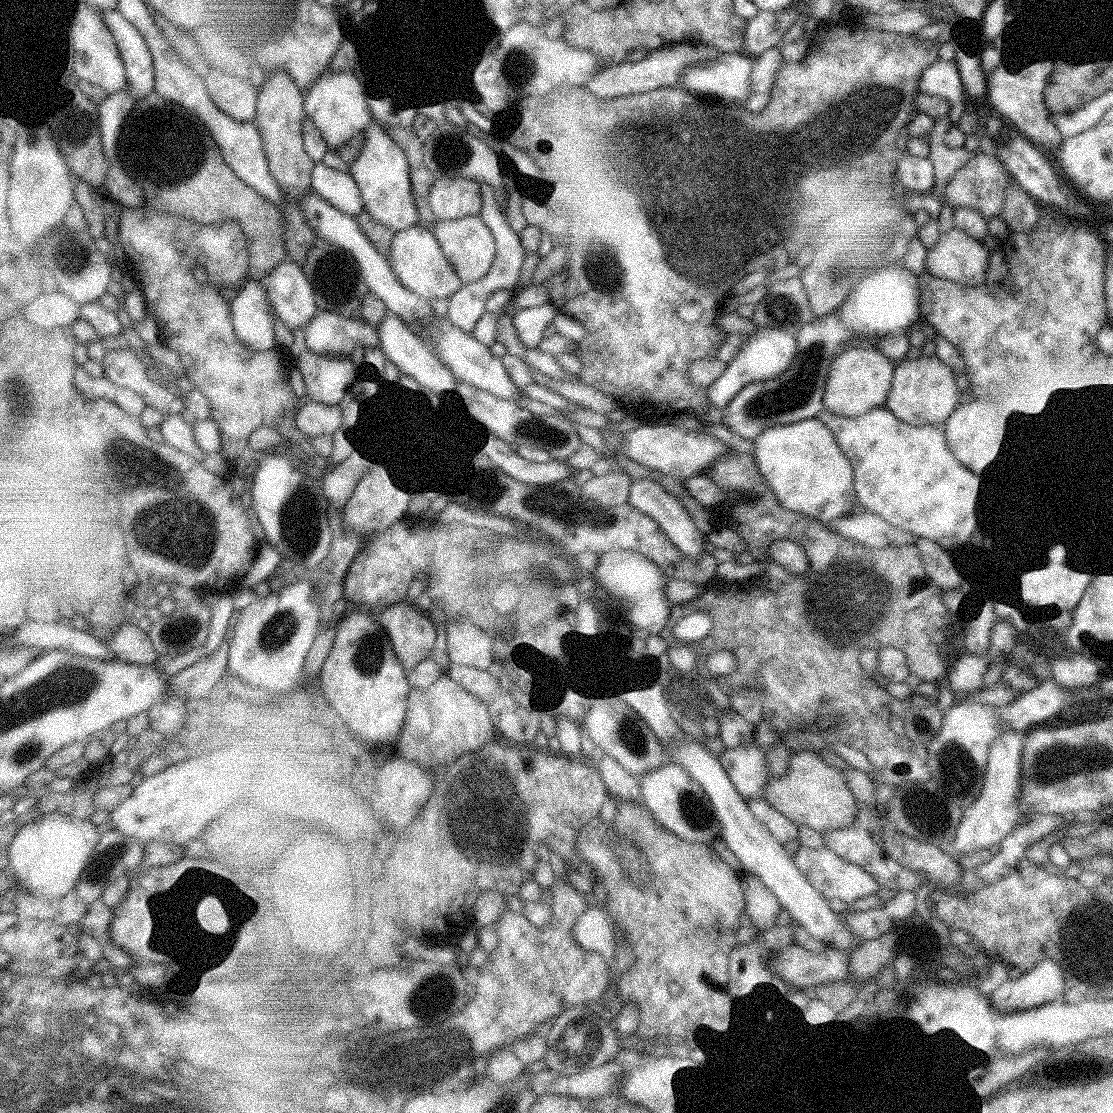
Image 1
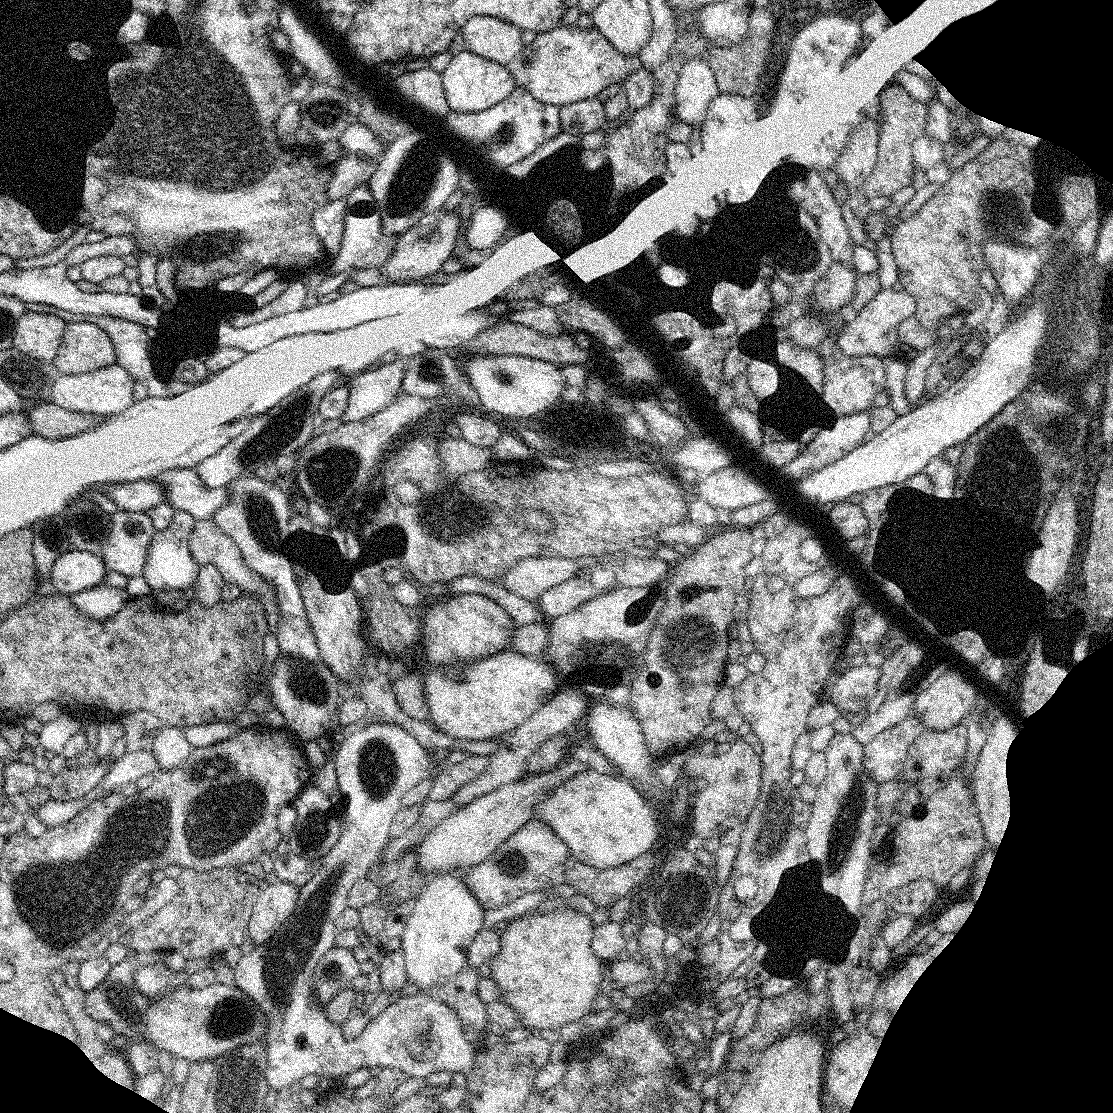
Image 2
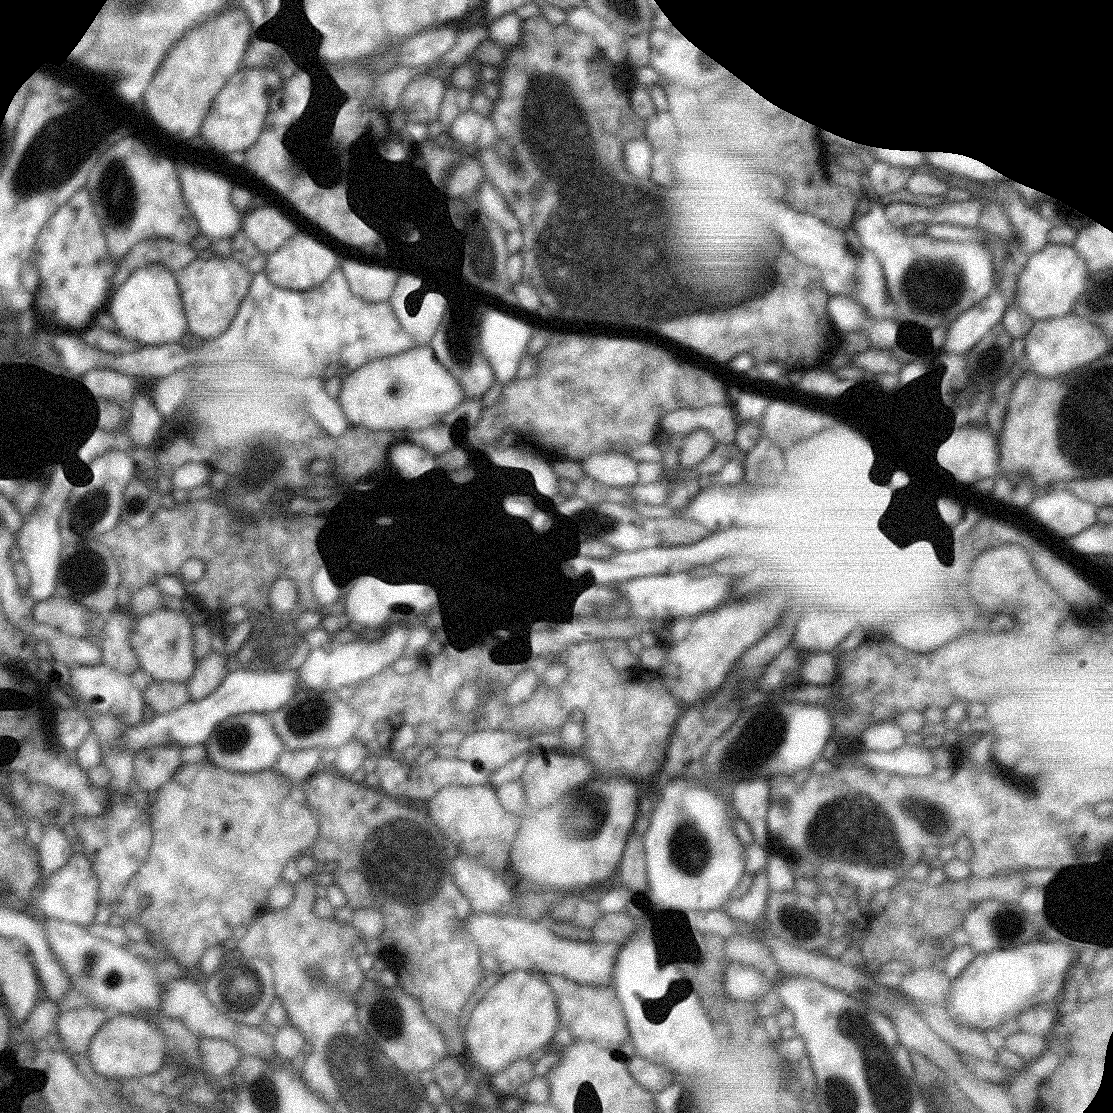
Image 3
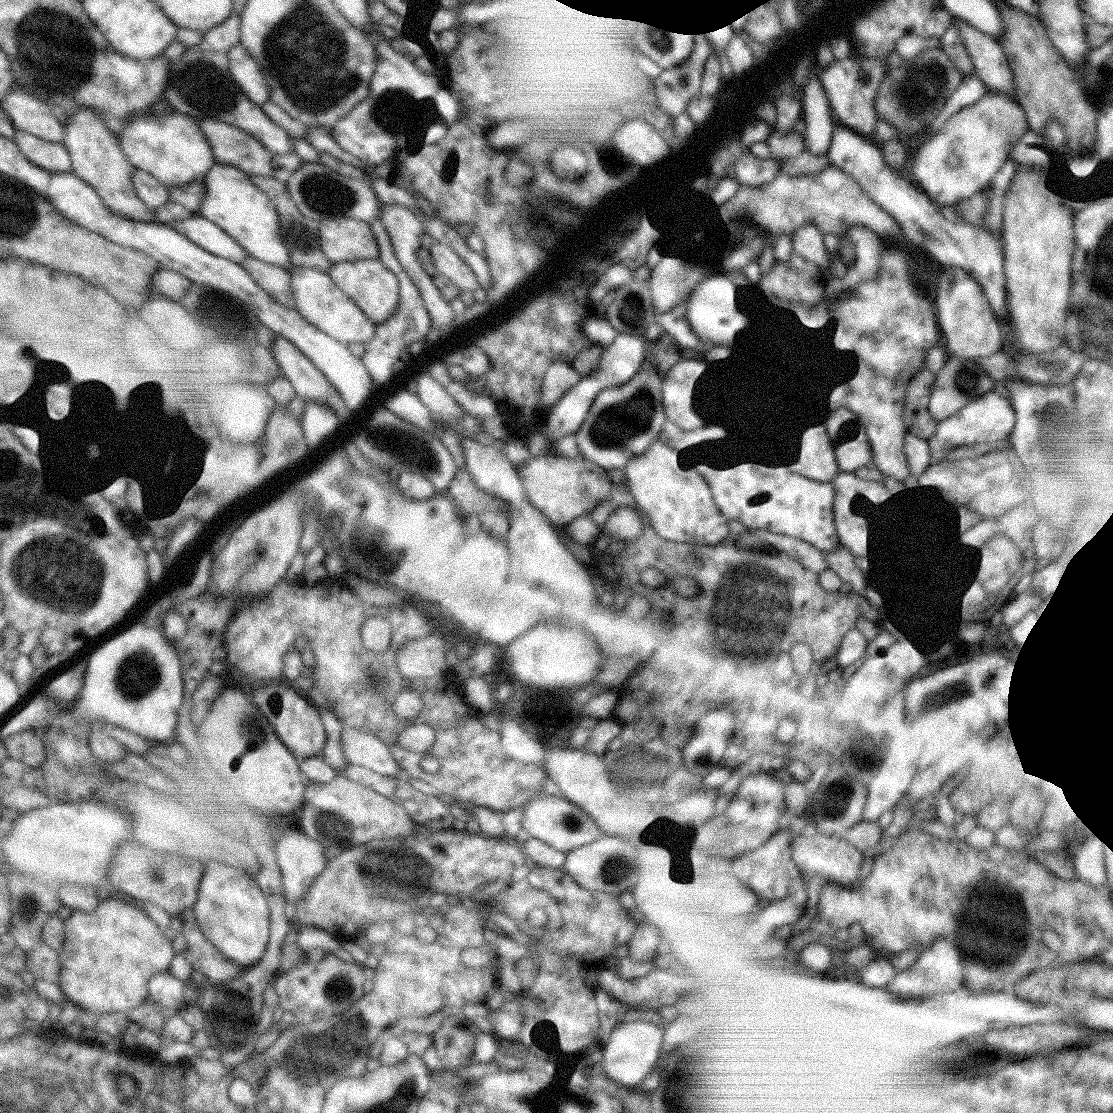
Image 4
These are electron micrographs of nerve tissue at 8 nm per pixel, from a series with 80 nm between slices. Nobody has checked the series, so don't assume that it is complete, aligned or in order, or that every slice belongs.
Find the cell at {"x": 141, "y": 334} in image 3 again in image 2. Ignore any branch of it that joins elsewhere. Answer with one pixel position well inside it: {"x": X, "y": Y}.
{"x": 626, "y": 16}

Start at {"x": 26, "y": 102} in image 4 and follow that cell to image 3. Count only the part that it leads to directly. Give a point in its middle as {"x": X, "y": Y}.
{"x": 1100, "y": 490}

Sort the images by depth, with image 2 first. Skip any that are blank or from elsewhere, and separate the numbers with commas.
2, 4, 1, 3

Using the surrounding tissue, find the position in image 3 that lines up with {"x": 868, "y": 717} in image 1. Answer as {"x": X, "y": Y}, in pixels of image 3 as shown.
{"x": 169, "y": 533}

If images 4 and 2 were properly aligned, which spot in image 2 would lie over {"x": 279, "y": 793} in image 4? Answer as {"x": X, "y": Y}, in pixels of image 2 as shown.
{"x": 534, "y": 686}

